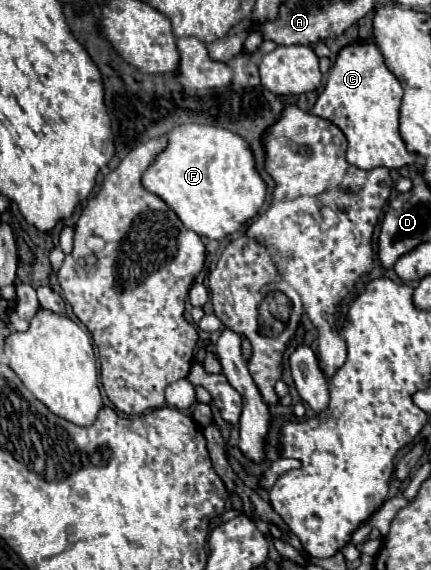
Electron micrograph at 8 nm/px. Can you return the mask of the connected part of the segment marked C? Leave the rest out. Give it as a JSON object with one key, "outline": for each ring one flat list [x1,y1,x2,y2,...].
{"outline":[[359,40,359,42,353,42,353,44,339,50,339,54,337,54,337,58,329,70,323,92,319,94,315,102,313,114,329,120,341,128,341,132,345,134,345,138,349,142,349,148,347,148,347,162,349,164,353,164,361,170,371,170,377,166,401,168,401,166,411,164,415,160,415,156,405,150,405,144,399,136,401,100,403,100,403,88,401,88,399,80,395,78,395,74,387,68,381,50,371,42]]}

